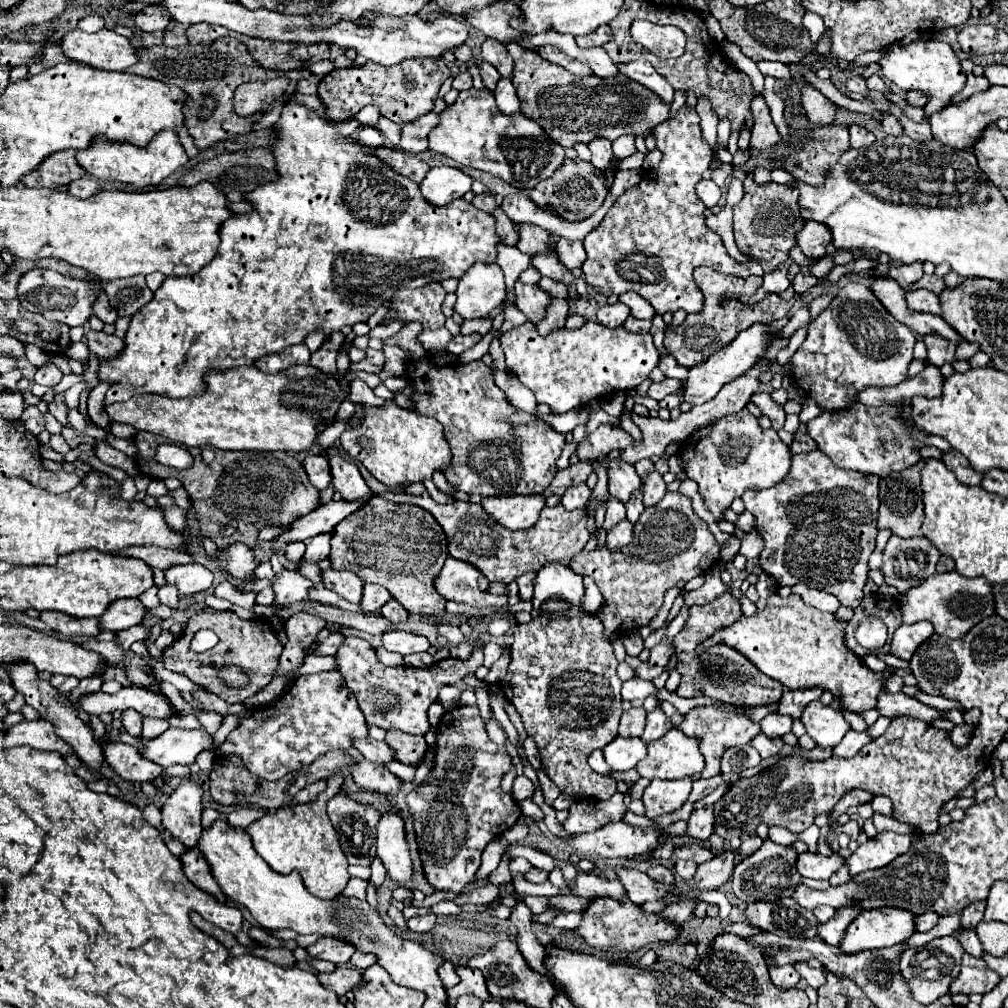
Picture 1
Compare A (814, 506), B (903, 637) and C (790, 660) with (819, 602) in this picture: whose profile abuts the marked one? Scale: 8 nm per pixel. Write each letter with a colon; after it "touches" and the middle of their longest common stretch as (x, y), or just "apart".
A: touches (819, 588)
B: apart
C: touches (812, 605)

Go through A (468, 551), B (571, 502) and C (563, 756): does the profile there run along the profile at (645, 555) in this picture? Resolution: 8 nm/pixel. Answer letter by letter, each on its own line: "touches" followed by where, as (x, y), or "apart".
A: touches (574, 556)
B: apart
C: touches (602, 625)

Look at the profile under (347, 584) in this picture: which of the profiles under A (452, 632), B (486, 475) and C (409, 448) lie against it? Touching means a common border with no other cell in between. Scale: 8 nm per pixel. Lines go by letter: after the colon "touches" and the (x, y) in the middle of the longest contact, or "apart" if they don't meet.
A: apart
B: apart
C: apart

